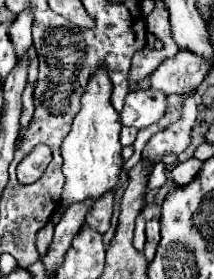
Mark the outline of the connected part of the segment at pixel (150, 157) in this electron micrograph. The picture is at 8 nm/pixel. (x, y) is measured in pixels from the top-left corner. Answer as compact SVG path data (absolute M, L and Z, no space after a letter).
M188 97L184 101L184 111L182 111L182 119L178 123L172 123L170 127L166 127L164 131L156 133L148 145L142 151L142 159L148 161L148 169L146 175L150 177L154 167L158 163L162 163L162 157L166 153L182 153L186 151L186 147L192 141L192 127L196 121L196 101L194 97Z

